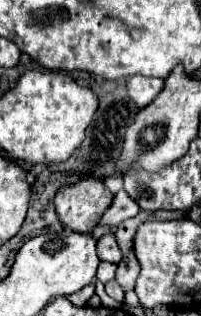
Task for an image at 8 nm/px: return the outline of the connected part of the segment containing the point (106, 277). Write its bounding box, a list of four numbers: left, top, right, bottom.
[97,262,117,284]

